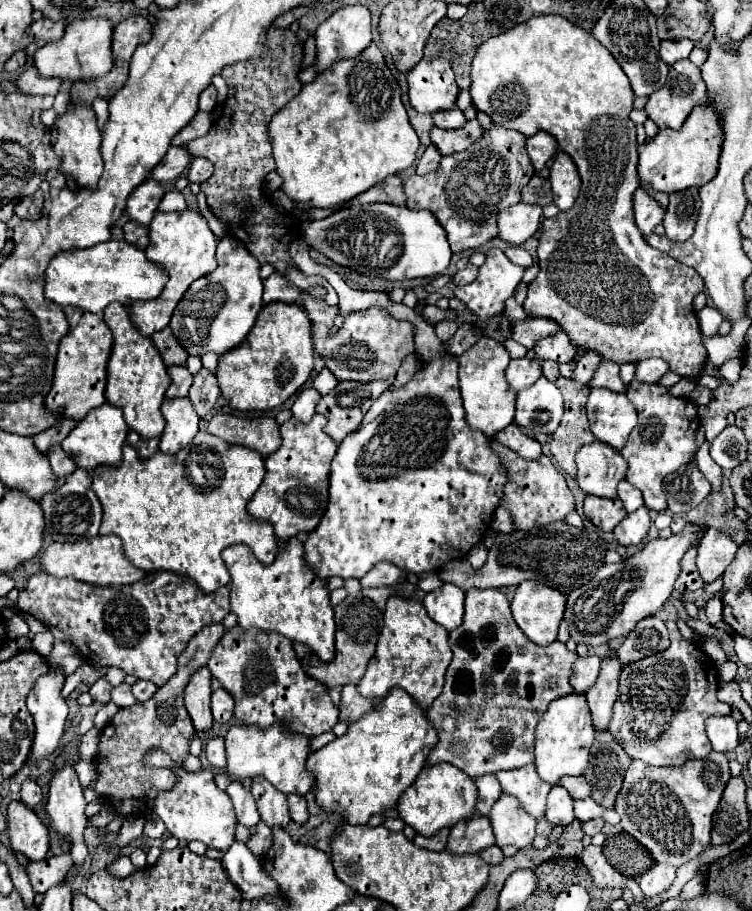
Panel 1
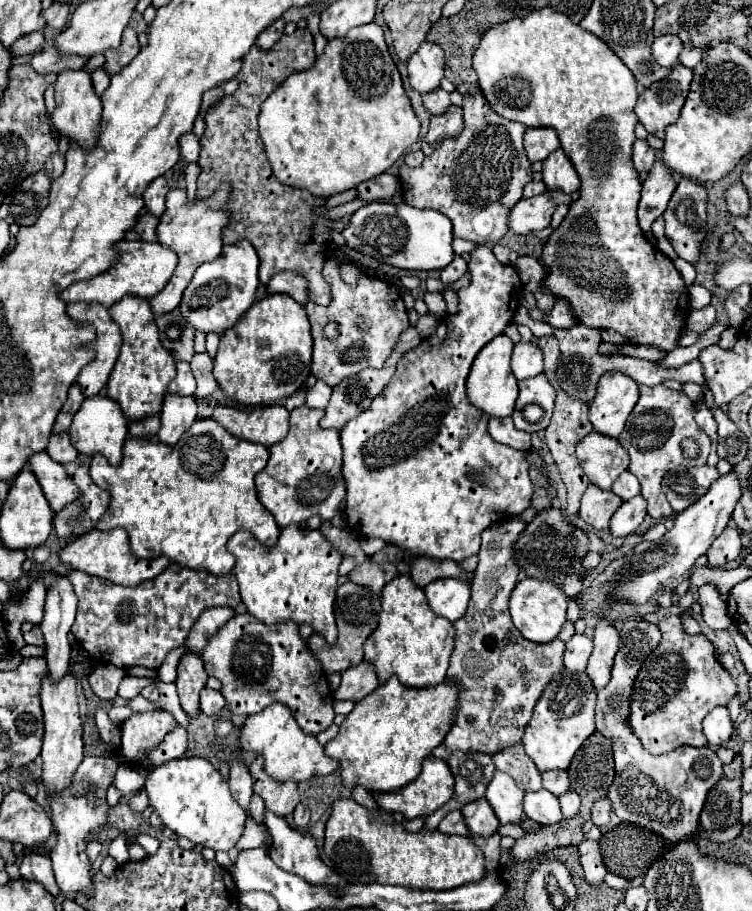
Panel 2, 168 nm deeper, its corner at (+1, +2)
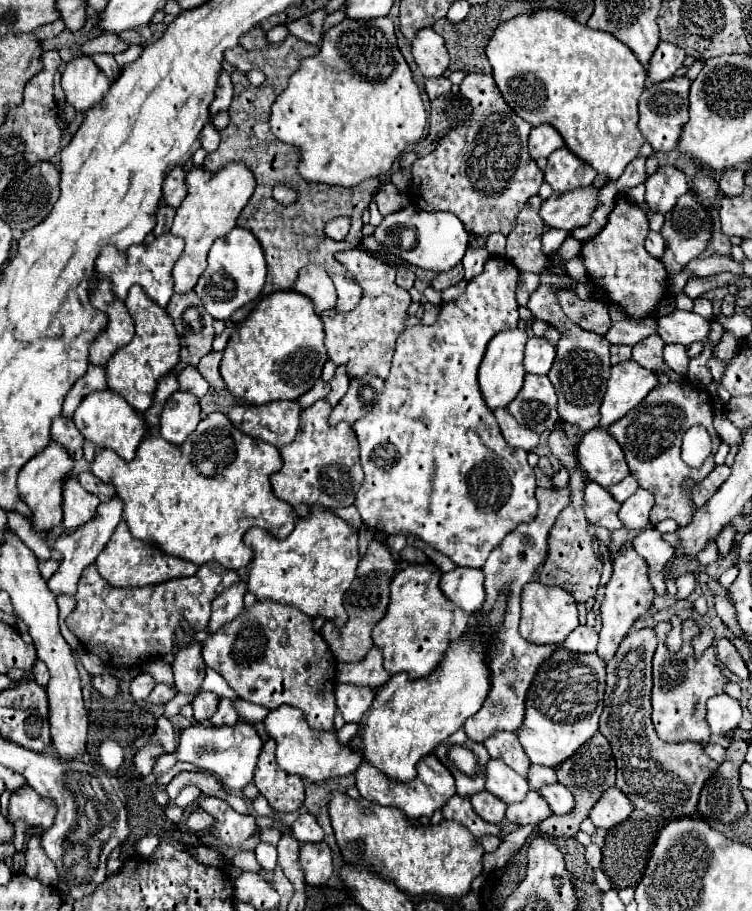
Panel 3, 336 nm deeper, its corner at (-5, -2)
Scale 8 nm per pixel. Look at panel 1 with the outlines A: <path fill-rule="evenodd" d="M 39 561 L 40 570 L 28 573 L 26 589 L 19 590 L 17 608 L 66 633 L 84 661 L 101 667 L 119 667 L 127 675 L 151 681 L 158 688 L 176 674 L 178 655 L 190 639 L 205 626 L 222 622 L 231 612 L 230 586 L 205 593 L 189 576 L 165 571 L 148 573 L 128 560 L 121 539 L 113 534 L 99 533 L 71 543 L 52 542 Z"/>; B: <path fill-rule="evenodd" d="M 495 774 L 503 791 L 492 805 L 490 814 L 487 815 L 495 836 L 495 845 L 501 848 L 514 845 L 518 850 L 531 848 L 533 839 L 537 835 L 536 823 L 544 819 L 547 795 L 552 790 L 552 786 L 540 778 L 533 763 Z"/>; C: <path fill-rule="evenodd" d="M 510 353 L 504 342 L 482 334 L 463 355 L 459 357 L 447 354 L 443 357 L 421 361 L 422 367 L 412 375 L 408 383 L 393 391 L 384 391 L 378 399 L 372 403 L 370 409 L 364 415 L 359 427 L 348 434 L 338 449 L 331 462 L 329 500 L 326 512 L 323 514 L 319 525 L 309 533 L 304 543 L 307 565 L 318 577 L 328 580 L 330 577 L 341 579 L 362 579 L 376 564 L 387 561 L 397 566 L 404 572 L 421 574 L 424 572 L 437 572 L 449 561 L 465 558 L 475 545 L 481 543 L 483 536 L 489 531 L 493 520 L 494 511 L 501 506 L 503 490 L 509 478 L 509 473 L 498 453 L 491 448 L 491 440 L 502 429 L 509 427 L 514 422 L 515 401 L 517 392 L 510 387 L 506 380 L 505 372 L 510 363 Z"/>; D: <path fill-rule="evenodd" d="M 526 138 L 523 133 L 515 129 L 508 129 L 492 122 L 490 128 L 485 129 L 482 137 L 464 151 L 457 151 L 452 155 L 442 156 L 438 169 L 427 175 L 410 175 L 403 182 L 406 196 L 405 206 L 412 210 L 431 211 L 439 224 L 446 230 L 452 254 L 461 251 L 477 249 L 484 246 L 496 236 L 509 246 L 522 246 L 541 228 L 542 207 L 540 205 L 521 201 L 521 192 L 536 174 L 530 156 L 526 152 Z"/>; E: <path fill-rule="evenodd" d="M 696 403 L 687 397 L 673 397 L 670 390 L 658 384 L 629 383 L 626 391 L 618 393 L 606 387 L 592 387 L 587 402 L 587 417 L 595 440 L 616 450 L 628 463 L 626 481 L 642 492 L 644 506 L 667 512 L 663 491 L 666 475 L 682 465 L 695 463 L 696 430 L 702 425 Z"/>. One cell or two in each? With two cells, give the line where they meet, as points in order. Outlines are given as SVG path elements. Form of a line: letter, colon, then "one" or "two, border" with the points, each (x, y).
A: two, border (39, 570), (60, 577), (74, 576), (99, 586), (136, 582), (148, 573)
B: two, border (503, 793), (515, 796), (520, 804), (537, 821)
C: two, border (457, 357), (458, 388), (466, 422), (491, 439)
D: two, border (520, 200), (504, 208), (495, 216), (497, 235)
E: two, border (625, 392), (628, 400), (636, 410), (637, 421), (625, 442), (618, 449)

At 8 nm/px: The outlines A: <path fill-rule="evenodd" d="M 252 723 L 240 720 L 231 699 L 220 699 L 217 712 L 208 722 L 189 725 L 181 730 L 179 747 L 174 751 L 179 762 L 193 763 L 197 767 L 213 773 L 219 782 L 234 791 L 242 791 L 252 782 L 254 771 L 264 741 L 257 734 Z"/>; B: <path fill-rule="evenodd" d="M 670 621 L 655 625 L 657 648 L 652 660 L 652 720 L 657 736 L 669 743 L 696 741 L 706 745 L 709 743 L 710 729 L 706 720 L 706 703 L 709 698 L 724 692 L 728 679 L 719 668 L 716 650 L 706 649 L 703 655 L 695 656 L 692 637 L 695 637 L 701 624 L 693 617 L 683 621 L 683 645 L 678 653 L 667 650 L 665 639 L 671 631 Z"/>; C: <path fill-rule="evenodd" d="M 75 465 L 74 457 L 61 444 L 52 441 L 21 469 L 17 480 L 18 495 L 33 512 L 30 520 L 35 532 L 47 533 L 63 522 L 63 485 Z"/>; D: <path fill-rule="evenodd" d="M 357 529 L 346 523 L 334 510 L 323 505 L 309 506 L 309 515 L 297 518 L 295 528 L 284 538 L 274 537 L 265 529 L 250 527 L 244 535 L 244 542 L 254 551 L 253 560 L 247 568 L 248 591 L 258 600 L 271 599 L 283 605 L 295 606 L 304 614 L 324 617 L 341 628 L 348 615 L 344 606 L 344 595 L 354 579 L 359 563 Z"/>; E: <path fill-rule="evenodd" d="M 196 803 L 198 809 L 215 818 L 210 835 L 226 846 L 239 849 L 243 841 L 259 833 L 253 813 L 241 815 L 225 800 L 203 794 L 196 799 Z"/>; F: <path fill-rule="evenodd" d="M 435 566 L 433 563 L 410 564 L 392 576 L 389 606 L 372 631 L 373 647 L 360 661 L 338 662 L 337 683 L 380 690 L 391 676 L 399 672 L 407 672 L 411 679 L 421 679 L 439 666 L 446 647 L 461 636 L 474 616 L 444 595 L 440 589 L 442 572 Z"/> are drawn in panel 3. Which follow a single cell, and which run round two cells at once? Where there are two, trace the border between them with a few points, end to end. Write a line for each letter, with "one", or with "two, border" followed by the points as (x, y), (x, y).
A: two, border (239, 720), (231, 724), (222, 725), (208, 721)
B: one
C: one
D: one
E: one
F: two, border (374, 645), (380, 649), (384, 668), (391, 675)

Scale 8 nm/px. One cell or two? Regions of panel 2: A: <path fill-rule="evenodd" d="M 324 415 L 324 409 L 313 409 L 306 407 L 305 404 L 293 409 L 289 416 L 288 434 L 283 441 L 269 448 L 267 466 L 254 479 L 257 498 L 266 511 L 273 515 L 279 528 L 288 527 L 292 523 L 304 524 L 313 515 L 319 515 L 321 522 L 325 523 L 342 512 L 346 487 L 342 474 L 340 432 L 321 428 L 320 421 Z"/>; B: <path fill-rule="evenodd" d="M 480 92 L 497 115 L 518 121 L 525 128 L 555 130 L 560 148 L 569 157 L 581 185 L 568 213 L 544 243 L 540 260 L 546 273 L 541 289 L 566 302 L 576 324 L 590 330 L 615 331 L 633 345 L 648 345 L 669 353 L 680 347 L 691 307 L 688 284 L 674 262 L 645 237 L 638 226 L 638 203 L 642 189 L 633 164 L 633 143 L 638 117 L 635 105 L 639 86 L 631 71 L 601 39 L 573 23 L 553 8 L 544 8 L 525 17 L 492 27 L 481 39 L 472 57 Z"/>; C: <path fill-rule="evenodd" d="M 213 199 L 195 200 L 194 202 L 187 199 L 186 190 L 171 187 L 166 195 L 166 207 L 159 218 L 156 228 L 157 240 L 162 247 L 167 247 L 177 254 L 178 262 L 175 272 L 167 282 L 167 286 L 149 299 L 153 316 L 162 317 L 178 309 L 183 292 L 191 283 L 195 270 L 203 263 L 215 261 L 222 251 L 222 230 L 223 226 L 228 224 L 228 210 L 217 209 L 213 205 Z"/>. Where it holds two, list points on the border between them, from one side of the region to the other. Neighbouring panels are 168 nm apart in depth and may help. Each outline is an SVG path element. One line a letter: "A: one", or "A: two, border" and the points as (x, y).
A: one
B: one
C: one

